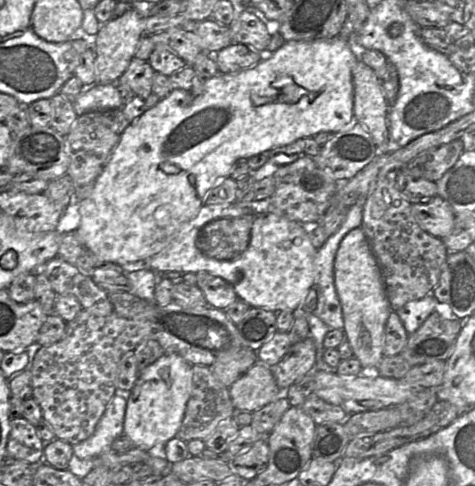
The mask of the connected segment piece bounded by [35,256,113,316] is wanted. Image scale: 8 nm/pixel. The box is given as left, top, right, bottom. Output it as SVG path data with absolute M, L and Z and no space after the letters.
M54 257L35 270L49 281L52 290L61 295L73 295L80 302L82 309L96 316L108 316L113 313L113 306L107 293L99 288L77 267Z

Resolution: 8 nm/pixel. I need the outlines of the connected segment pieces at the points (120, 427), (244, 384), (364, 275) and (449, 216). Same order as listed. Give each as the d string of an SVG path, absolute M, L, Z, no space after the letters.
M114 395L96 425L94 433L84 441L73 445L73 453L82 460L93 460L111 450L112 442L124 433L124 417L127 399Z
M260 361L236 380L229 392L236 411L251 413L276 401L284 393L278 387L271 368Z
M361 227L349 231L339 245L334 262L334 283L342 306L346 340L364 371L372 371L384 356L385 327L392 310L380 266Z
M439 196L411 206L417 223L426 232L440 239L449 235L454 227L456 214L451 205Z

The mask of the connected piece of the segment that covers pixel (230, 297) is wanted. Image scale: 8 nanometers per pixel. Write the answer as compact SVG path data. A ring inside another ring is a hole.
M207 272L196 273L196 285L212 308L224 311L239 299L231 284Z

